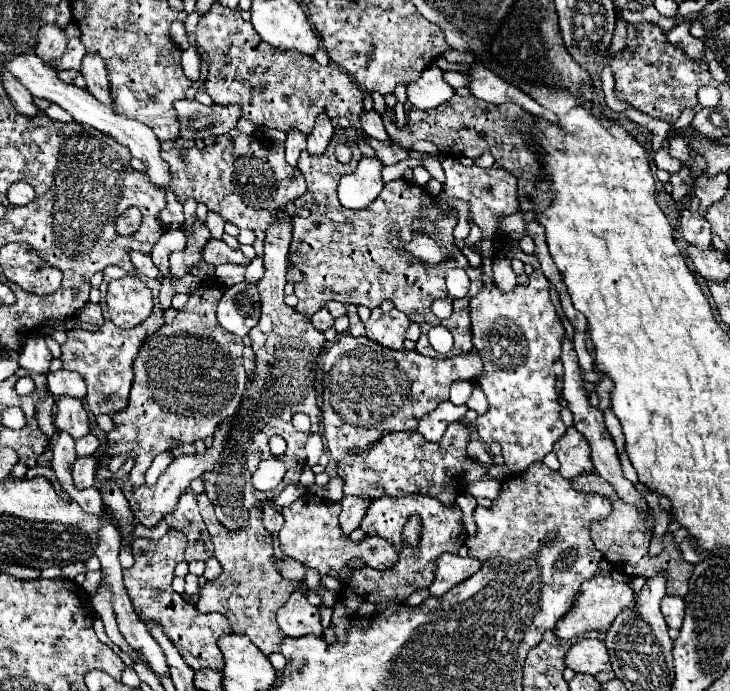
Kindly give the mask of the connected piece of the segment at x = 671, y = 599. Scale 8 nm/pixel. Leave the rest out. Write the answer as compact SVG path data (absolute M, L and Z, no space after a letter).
M665 596L661 602L661 612L669 628L677 628L677 630L681 628L685 616L685 604L679 596Z

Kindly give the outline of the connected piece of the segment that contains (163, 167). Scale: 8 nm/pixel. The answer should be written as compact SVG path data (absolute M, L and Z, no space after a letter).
M27 52L27 54L21 54L21 56L15 56L11 62L3 62L7 66L7 70L17 76L21 80L21 84L33 94L33 96L39 96L39 98L47 98L49 102L53 104L59 104L63 110L67 110L79 124L87 124L99 132L105 132L107 136L115 138L119 144L127 146L131 150L131 154L139 160L143 160L145 164L145 172L147 176L151 178L153 184L157 186L165 186L169 188L169 172L167 172L167 164L161 160L159 152L159 140L157 136L153 134L153 130L133 118L127 118L123 114L117 114L113 112L111 108L99 104L95 100L95 96L91 96L87 90L83 88L77 88L75 84L65 84L57 78L57 72L51 68L51 64L43 64L43 60L35 54L35 52Z

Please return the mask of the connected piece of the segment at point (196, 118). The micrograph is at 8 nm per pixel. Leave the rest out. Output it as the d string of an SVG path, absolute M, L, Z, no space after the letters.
M177 100L177 122L179 122L179 136L183 140L197 140L207 136L221 136L235 128L237 120L241 118L239 106L203 106L197 100Z

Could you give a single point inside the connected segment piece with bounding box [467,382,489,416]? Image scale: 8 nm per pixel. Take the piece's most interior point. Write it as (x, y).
(478, 402)

